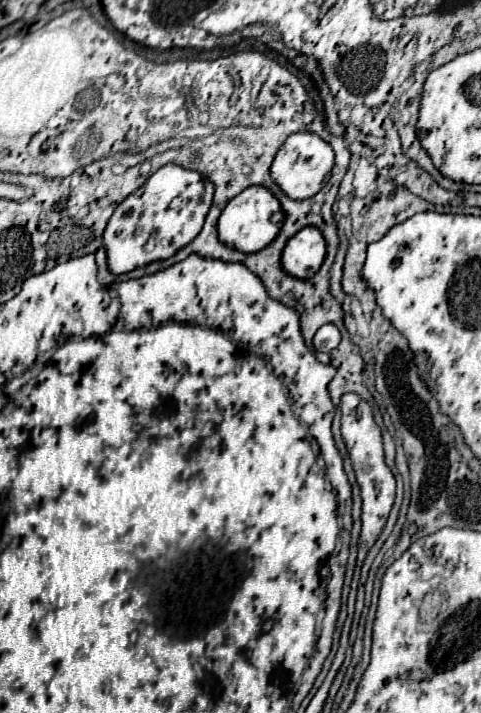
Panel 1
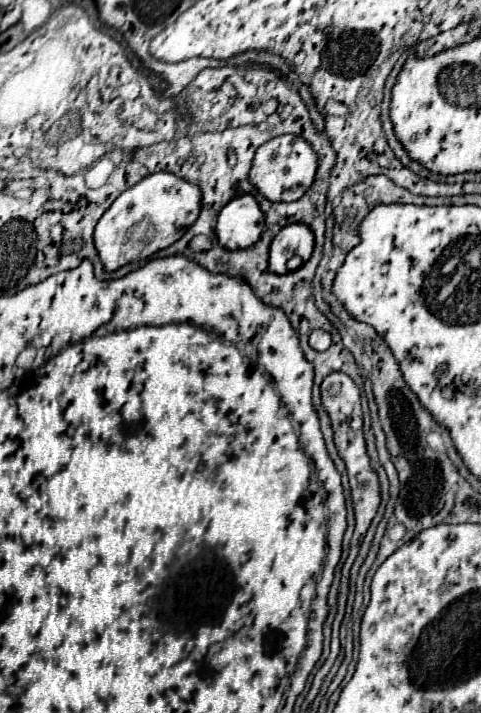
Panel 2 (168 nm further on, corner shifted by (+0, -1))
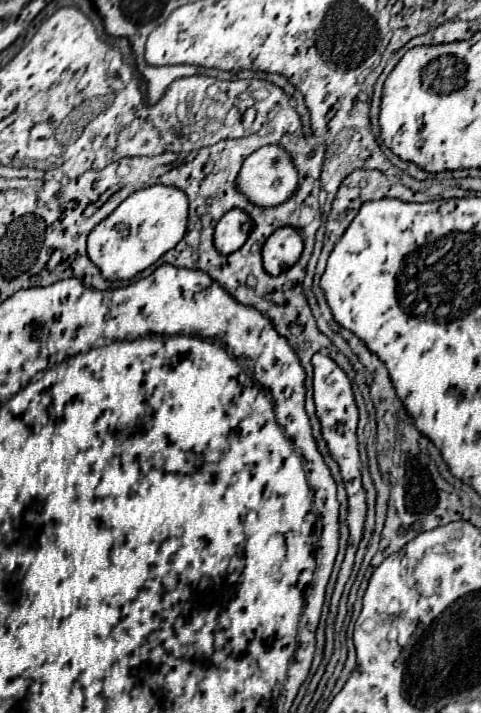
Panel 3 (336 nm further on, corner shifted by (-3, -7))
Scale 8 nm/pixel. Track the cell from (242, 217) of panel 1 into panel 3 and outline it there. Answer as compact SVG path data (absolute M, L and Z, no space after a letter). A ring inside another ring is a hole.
M238 208L226 212L214 226L214 246L216 246L216 250L224 256L236 252L246 242L250 228L252 228L252 222L250 222L246 212L238 210Z

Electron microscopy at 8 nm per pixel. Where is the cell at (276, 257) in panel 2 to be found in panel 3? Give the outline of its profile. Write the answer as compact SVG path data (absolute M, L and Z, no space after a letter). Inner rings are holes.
M278 228L264 244L262 248L262 260L264 268L272 274L278 276L282 270L290 268L296 264L296 260L302 254L302 238L294 228Z

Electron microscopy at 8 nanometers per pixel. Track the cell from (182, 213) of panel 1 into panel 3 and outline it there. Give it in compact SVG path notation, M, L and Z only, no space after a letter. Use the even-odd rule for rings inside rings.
M148 186L130 194L88 236L88 256L106 280L128 280L152 266L186 234L188 198L174 186Z

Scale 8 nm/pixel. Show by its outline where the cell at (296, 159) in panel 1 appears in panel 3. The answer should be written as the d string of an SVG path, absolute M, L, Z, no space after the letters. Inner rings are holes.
M262 146L256 152L252 152L244 160L236 178L236 188L256 206L278 206L294 194L296 186L298 186L298 174L292 164L292 158L280 146Z

